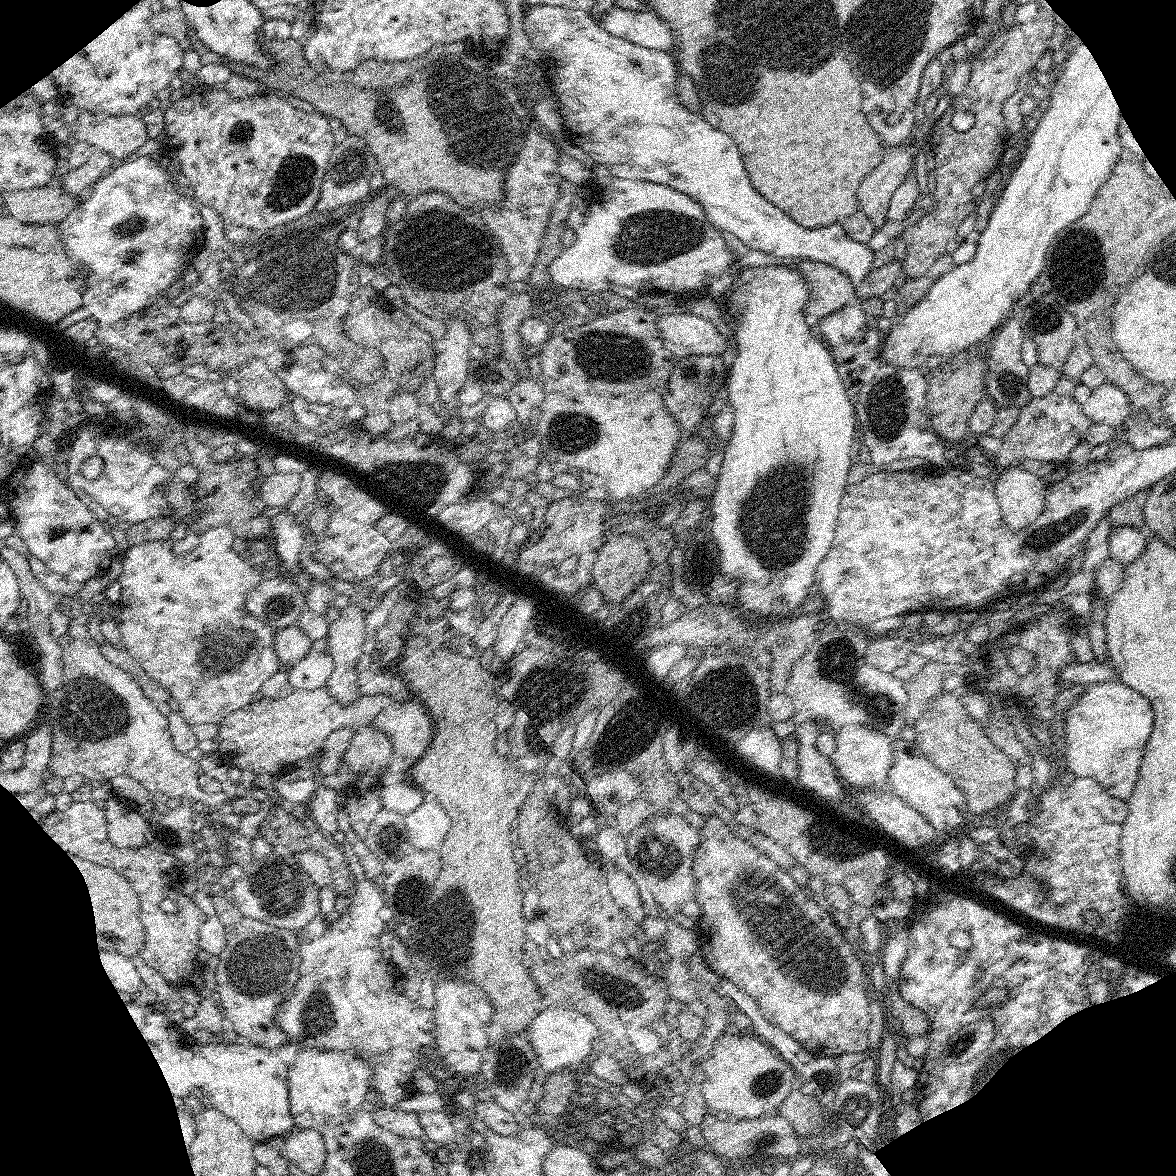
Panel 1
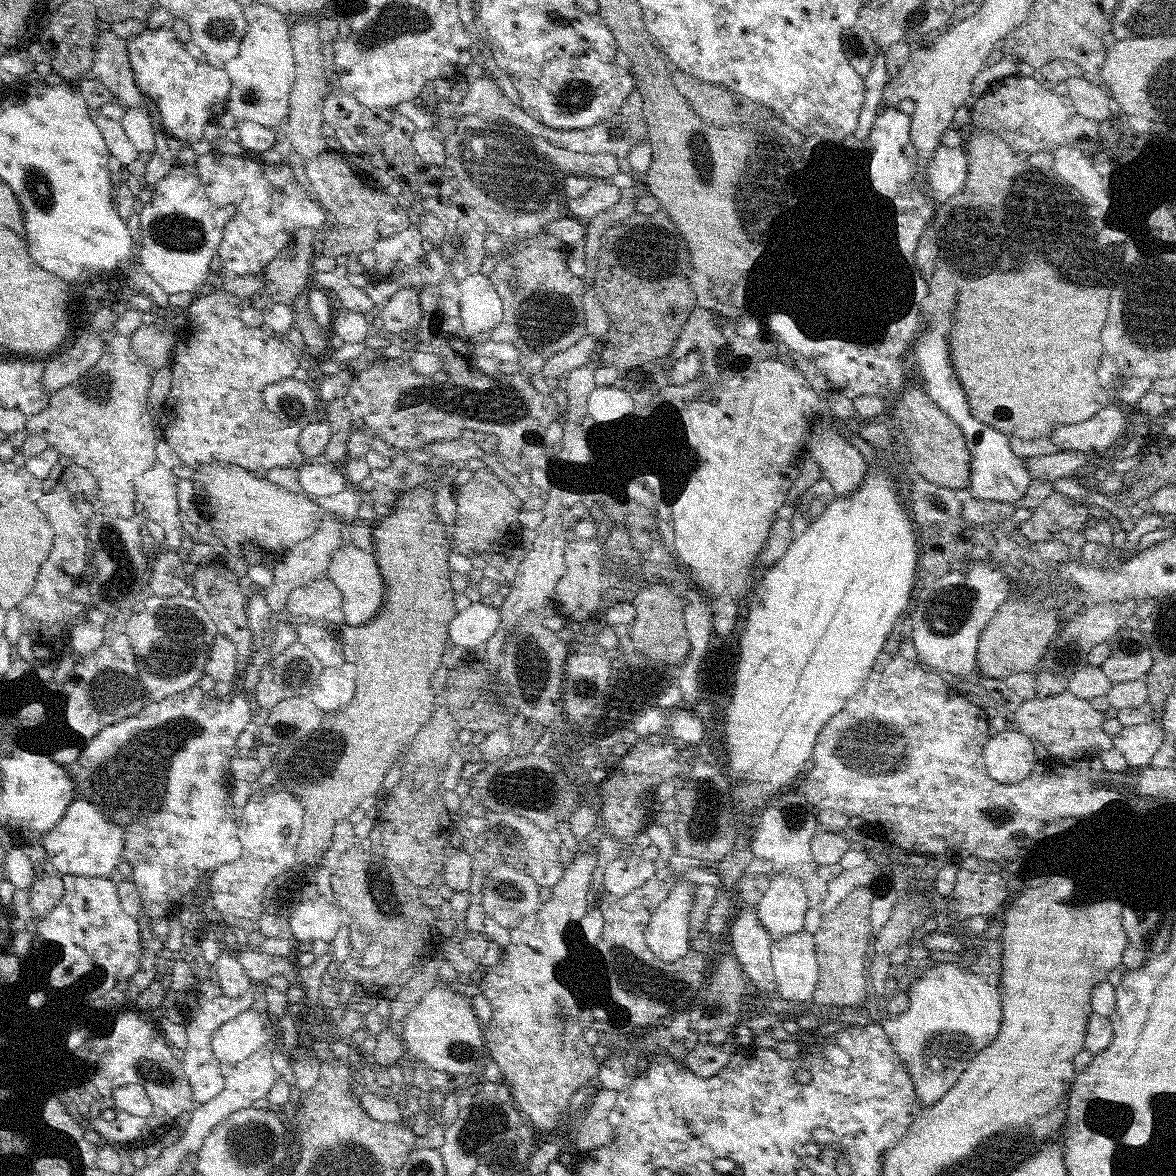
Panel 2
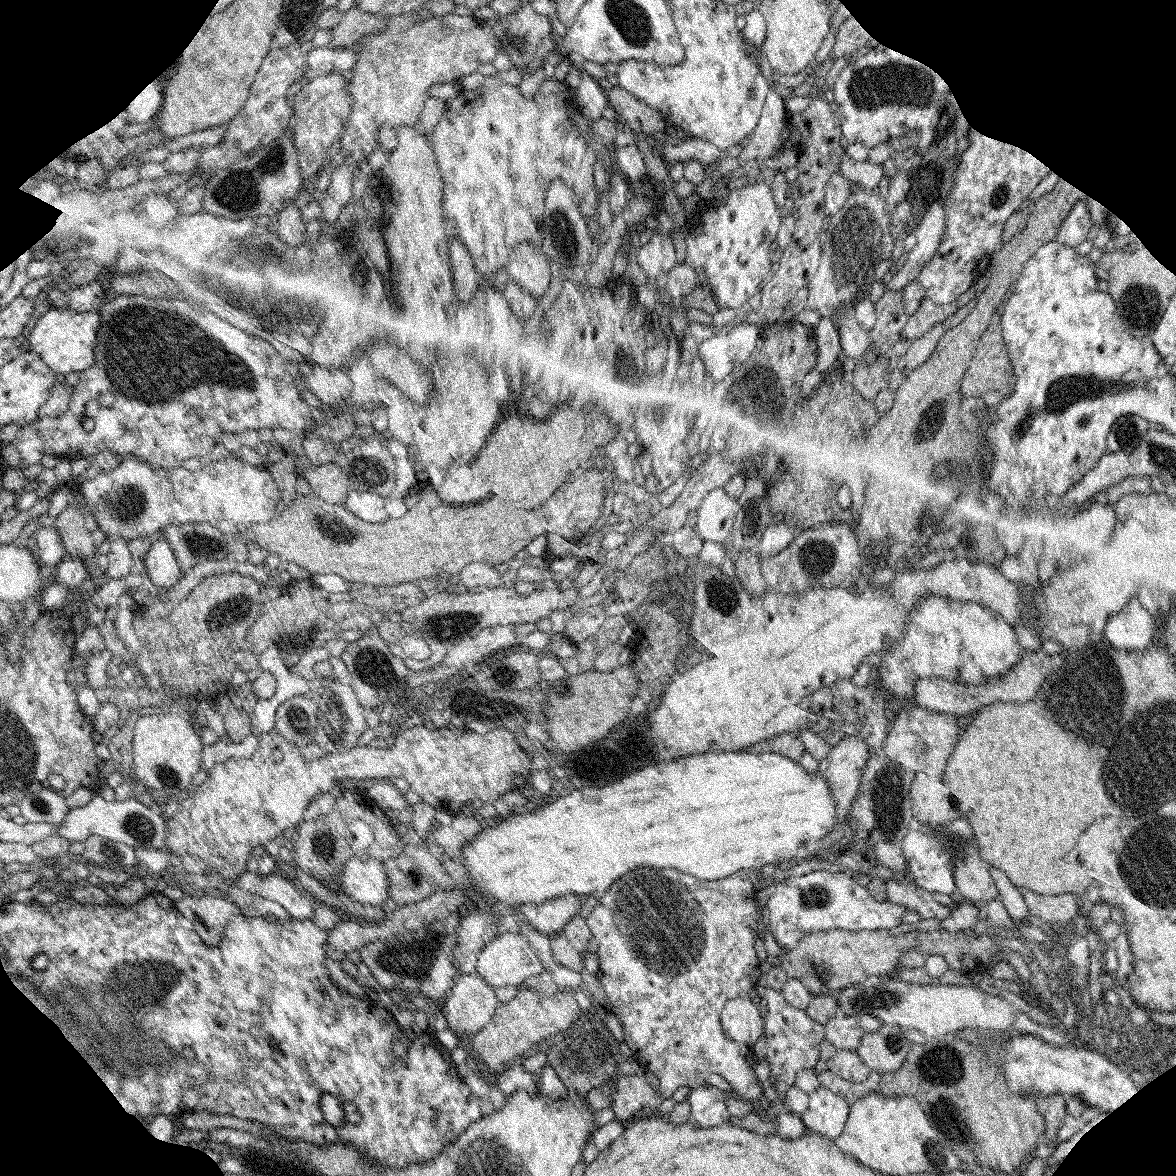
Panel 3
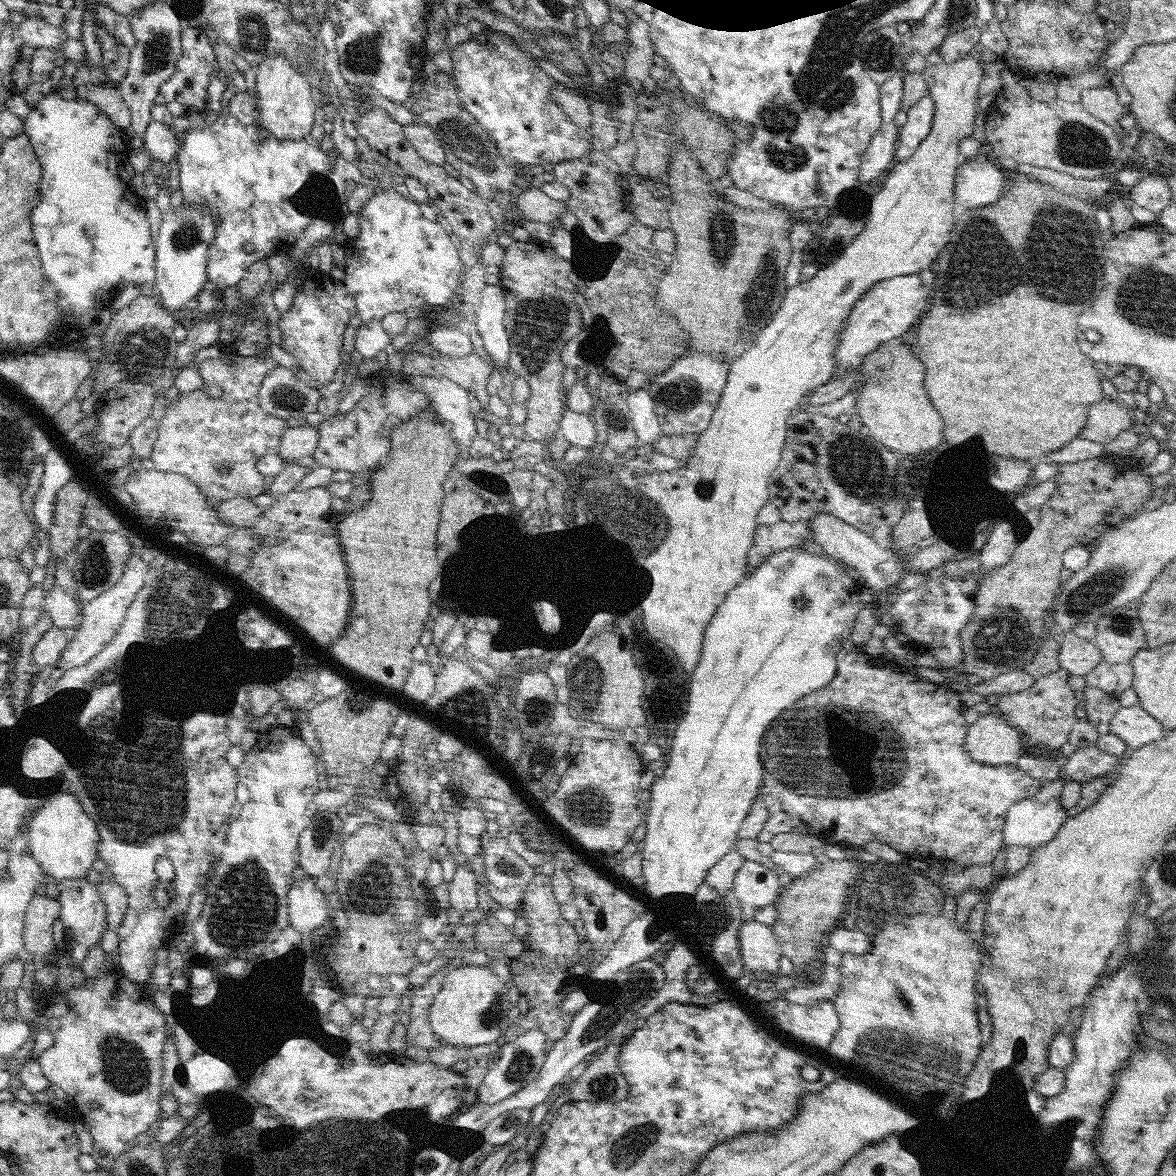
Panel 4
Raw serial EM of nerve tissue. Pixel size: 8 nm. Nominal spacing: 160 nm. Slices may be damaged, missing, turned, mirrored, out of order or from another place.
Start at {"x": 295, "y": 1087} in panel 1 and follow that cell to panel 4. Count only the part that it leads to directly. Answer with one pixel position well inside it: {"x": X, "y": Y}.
{"x": 66, "y": 842}

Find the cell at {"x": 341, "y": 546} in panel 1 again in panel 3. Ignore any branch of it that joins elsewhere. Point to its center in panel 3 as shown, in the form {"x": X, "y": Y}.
{"x": 604, "y": 352}

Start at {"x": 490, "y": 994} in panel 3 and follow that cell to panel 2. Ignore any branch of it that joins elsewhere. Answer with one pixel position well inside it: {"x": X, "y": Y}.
{"x": 794, "y": 959}

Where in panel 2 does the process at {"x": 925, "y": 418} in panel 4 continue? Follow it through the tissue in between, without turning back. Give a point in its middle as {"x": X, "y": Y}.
{"x": 938, "y": 447}

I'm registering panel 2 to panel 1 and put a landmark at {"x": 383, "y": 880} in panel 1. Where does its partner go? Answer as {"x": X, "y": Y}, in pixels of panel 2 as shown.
{"x": 270, "y": 697}

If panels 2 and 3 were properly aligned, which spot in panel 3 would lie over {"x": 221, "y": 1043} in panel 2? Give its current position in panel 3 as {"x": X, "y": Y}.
{"x": 8, "y": 566}

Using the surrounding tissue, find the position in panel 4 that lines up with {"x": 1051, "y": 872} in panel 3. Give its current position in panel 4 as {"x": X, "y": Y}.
{"x": 1058, "y": 404}

